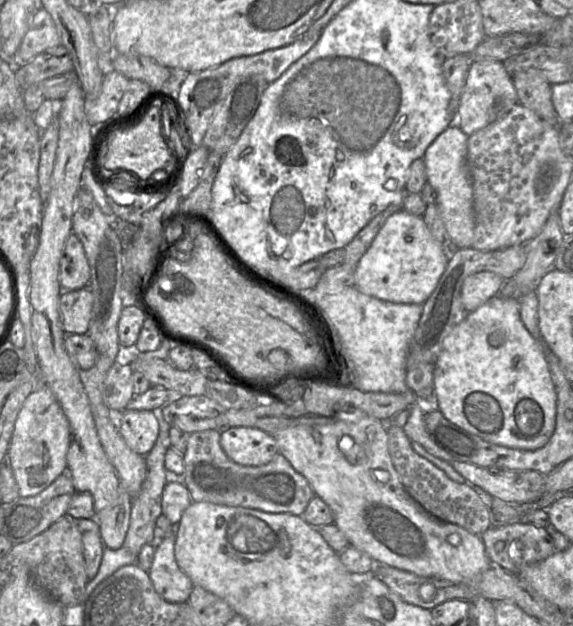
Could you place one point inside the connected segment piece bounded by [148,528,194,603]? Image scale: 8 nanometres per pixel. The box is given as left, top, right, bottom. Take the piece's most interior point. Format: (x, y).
(170, 582)

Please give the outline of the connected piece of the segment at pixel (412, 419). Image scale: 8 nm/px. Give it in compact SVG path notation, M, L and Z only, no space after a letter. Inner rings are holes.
M418 400L409 408L408 420L403 426L405 434L411 441L419 443L433 456L447 462L452 463L454 458L445 450L440 448L430 437L425 426L426 412L421 408Z

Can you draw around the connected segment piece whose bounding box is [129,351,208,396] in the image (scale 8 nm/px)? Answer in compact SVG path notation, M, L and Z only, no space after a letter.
M138 353L131 362L134 371L140 371L154 387L164 388L167 390L176 390L183 396L205 395L207 390L208 378L197 368L189 370L180 370L169 362L167 356L155 353Z

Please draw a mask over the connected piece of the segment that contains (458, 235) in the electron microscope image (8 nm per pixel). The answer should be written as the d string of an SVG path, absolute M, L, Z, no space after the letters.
M451 124L426 149L423 159L427 182L436 191L435 204L451 243L457 248L472 247L475 228L474 195L468 168L468 136Z

